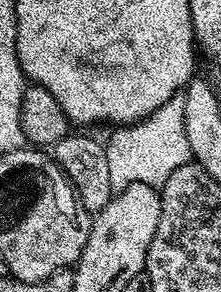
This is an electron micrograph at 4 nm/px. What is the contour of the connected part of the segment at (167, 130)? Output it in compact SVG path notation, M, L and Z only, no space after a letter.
M179 92L138 122L122 124L111 136L110 142L105 143L108 156L108 173L112 179L112 188L115 192L128 188L128 184L148 184L161 188L176 172L176 168L187 165L191 161L188 148L188 136L184 132L184 93Z

